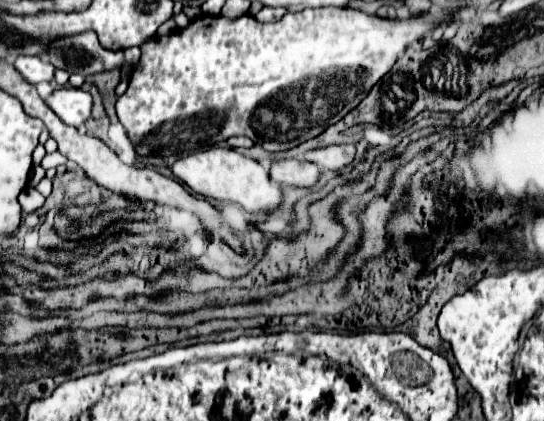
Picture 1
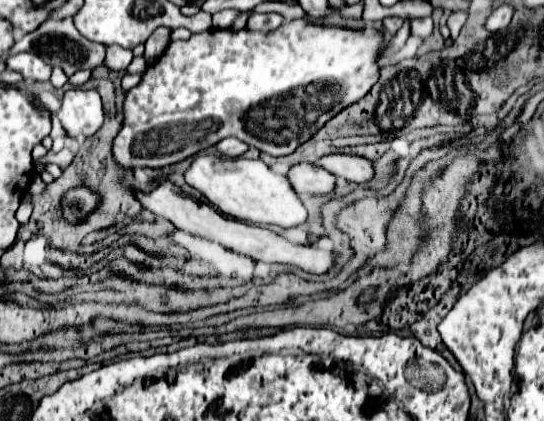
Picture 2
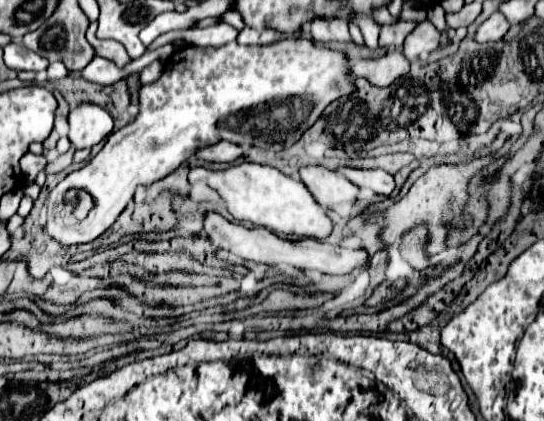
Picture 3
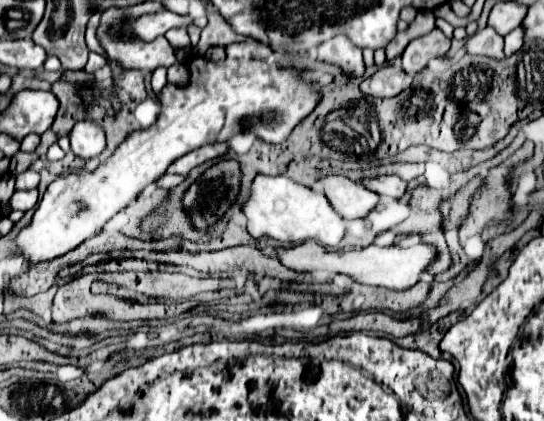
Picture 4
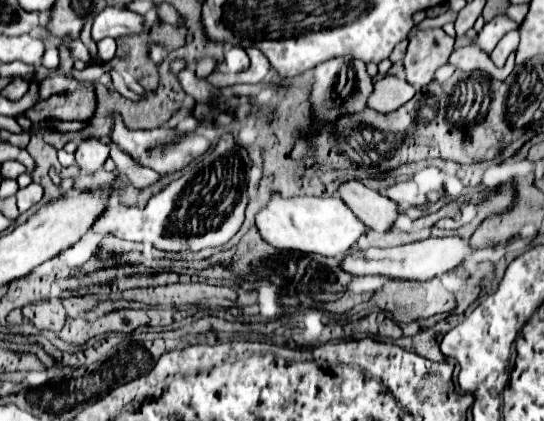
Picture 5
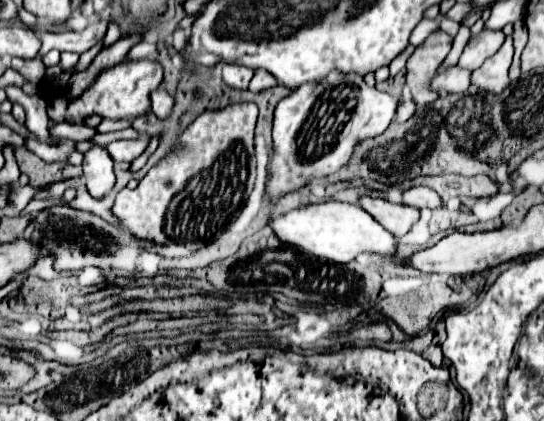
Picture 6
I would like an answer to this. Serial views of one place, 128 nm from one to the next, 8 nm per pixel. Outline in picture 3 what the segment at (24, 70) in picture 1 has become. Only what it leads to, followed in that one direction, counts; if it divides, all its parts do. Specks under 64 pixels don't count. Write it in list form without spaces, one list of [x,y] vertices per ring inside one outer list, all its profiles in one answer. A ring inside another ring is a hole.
[[[8,44],[8,46],[4,46],[4,62],[12,70],[42,72],[42,70],[48,68],[48,60],[44,60],[36,52],[24,48],[22,44]]]

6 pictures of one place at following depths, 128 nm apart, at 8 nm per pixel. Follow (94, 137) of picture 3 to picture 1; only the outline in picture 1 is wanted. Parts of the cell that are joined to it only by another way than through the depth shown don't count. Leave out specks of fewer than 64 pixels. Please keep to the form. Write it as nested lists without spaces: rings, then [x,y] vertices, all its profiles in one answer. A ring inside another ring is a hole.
[[[60,88],[46,98],[46,104],[64,124],[78,128],[90,118],[92,96],[80,88]]]

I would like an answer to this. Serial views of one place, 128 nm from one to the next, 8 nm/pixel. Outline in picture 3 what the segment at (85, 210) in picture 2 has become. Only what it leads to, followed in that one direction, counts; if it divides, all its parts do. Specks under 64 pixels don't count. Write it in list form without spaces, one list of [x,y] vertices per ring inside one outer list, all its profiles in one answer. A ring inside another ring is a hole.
[[[290,36],[268,46],[240,46],[238,42],[228,42],[224,46],[194,46],[186,44],[176,50],[168,62],[160,78],[152,84],[146,84],[138,90],[138,114],[124,128],[112,132],[106,138],[104,148],[80,170],[68,174],[48,196],[48,214],[46,214],[46,230],[60,244],[84,244],[98,238],[104,230],[108,230],[126,204],[132,200],[136,186],[152,184],[170,172],[174,172],[182,162],[194,156],[198,150],[220,142],[226,134],[228,142],[234,144],[250,144],[262,150],[280,152],[300,140],[300,136],[322,116],[324,108],[338,100],[340,96],[352,94],[356,86],[350,80],[350,60],[344,52],[330,50],[322,44],[314,44],[312,40]],[[68,190],[84,190],[92,196],[94,206],[86,218],[78,220],[74,214],[64,210],[64,194]]]

